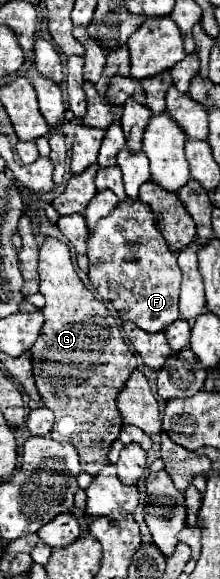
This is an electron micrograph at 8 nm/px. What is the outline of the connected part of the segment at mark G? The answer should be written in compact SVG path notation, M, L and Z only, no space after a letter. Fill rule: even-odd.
M46 236L40 246L38 260L40 274L40 294L46 298L46 306L42 308L44 326L42 332L32 346L32 366L36 388L44 400L44 404L56 414L56 428L52 428L50 438L58 442L70 442L76 446L80 454L82 470L90 476L96 476L108 464L108 448L118 438L122 428L122 418L116 408L116 396L124 388L124 382L138 368L138 358L130 350L128 342L122 338L120 326L112 310L106 308L86 286L80 282L80 276L72 264L70 248L52 236Z

